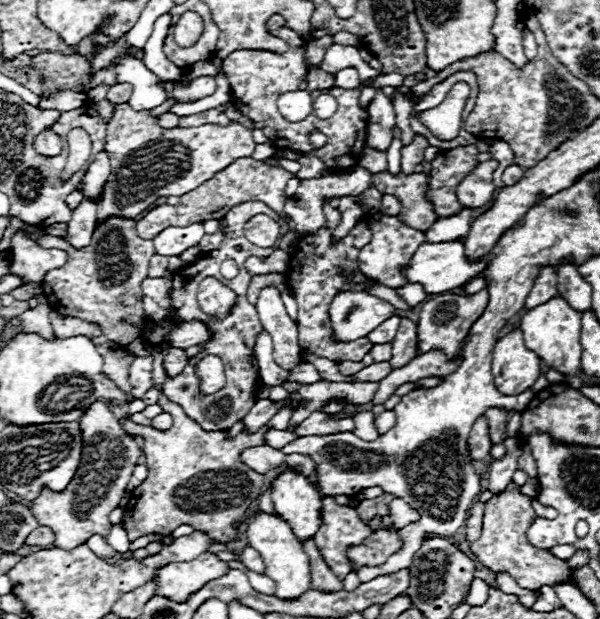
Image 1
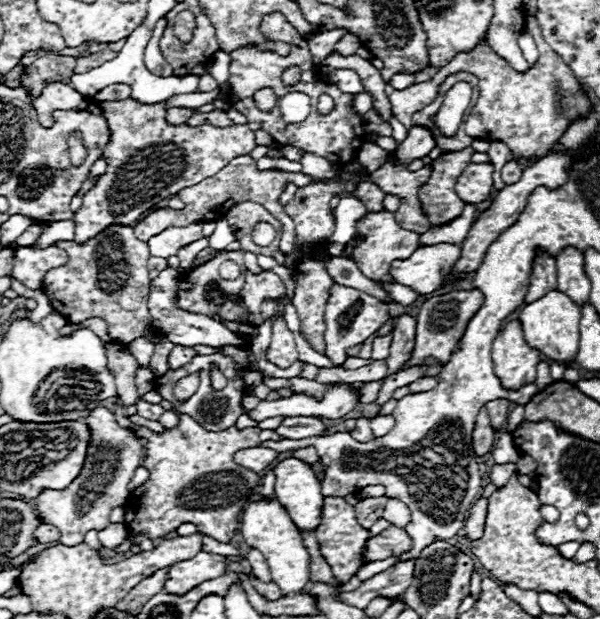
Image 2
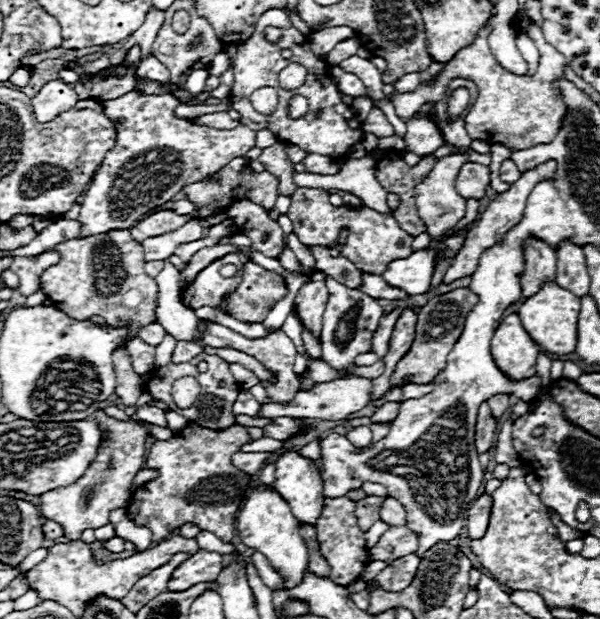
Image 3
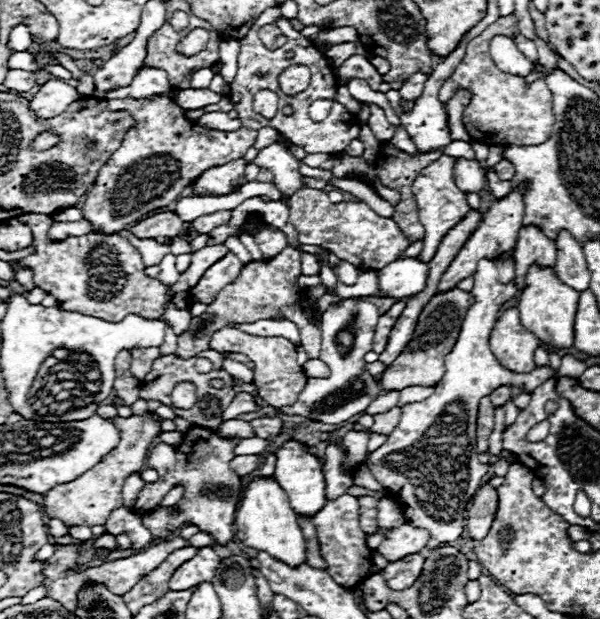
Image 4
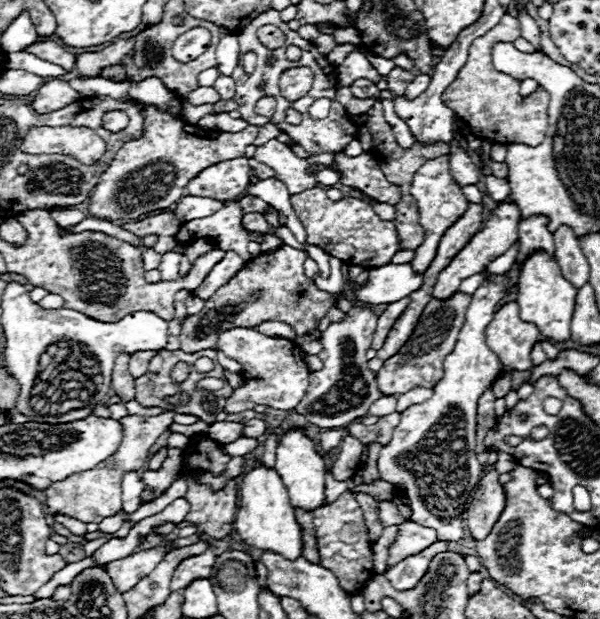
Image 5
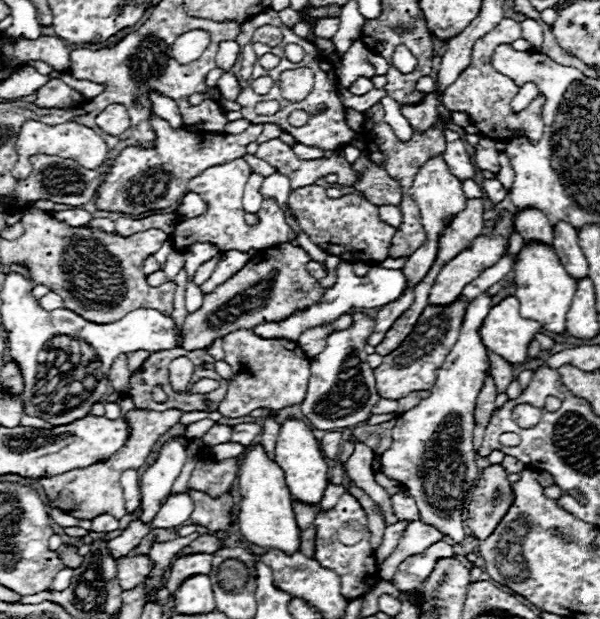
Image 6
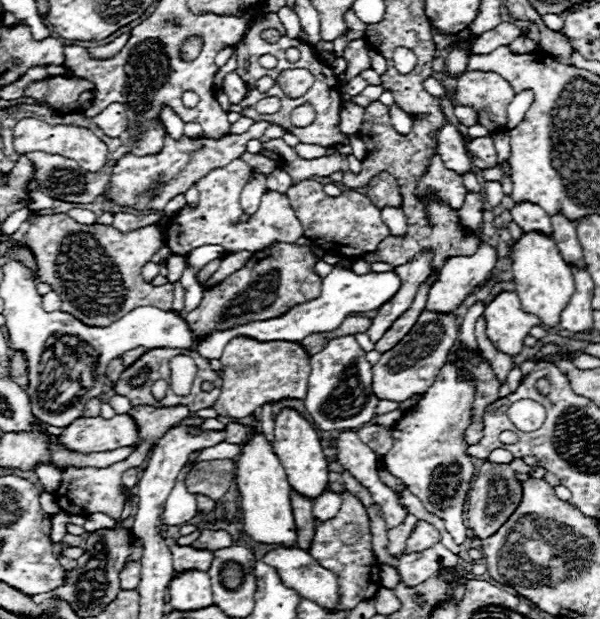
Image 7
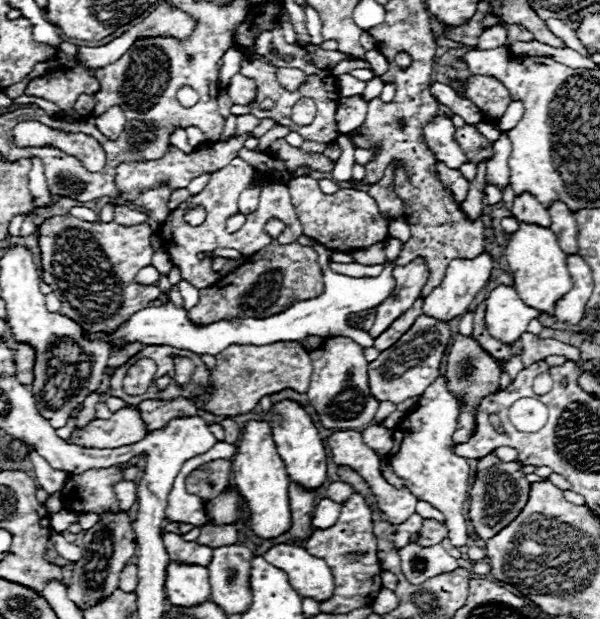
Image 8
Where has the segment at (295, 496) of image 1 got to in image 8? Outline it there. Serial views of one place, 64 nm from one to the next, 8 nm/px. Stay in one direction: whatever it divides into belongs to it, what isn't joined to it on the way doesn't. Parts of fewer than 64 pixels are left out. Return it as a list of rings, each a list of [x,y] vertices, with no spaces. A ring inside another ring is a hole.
[[[286,400],[278,402],[268,412],[268,420],[272,422],[272,438],[290,480],[306,490],[316,490],[322,486],[326,480],[326,450],[310,414],[300,404]]]

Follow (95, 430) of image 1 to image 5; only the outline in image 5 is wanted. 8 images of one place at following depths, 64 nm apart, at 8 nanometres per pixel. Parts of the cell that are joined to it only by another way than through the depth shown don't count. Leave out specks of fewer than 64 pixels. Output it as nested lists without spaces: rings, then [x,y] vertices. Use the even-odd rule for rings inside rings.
[[[166,412],[166,414],[160,414],[160,416],[148,416],[148,418],[140,416],[140,414],[124,416],[120,420],[124,440],[122,440],[118,452],[114,452],[108,460],[104,460],[102,464],[98,464],[98,466],[94,466],[94,468],[90,468],[86,472],[74,474],[74,476],[70,476],[70,478],[66,478],[66,480],[62,480],[58,484],[52,484],[46,490],[48,514],[52,514],[52,516],[54,514],[64,514],[64,516],[76,518],[76,520],[80,520],[84,524],[90,524],[90,522],[100,524],[106,516],[112,516],[112,514],[120,512],[122,510],[120,484],[122,484],[124,474],[132,472],[132,470],[140,470],[146,464],[150,446],[172,424],[172,416],[174,416],[174,412]]]

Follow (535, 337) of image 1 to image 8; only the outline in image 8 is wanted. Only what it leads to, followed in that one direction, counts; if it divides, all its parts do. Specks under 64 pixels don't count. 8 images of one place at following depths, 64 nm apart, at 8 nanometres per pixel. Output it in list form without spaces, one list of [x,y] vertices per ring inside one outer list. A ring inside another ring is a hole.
[[[522,224],[520,230],[514,232],[508,240],[506,260],[510,266],[510,274],[514,278],[514,290],[522,298],[522,302],[530,308],[536,308],[542,314],[554,314],[556,302],[572,290],[572,278],[566,266],[566,254],[560,250],[558,240],[552,230],[538,228],[534,224]]]

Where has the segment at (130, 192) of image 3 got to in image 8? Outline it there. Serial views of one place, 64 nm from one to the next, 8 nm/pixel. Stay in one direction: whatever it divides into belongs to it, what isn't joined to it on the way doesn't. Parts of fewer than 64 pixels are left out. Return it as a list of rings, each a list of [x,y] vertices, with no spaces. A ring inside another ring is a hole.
[[[260,120],[260,124],[244,134],[244,136],[232,136],[228,140],[222,140],[222,142],[204,142],[204,144],[198,144],[194,150],[196,152],[190,152],[190,154],[184,154],[182,150],[178,150],[176,146],[168,146],[168,152],[160,158],[160,160],[144,160],[144,162],[122,162],[118,168],[116,168],[116,188],[120,190],[120,198],[124,202],[130,202],[134,206],[140,206],[144,210],[148,210],[150,214],[150,220],[148,224],[152,226],[154,232],[158,232],[168,216],[168,200],[170,200],[170,194],[178,188],[186,188],[196,176],[204,174],[204,172],[214,172],[214,170],[220,170],[224,168],[226,164],[230,164],[230,160],[234,160],[238,156],[238,150],[244,146],[244,140],[248,140],[250,136],[258,138],[262,134],[266,134],[270,128],[274,126],[274,120]]]

